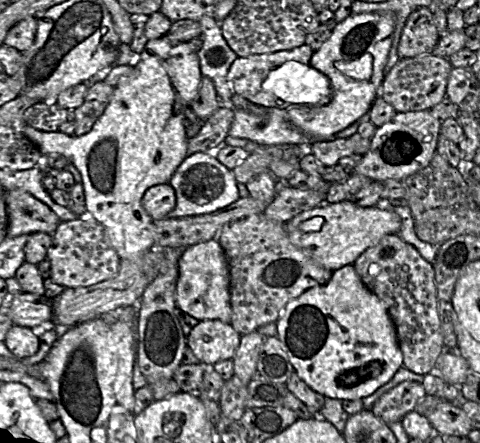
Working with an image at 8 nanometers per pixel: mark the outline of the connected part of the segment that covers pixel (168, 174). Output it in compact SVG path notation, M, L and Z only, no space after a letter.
M165 35L160 38L148 41L143 51L135 57L133 73L120 79L120 81L114 88L113 95L105 111L98 118L98 120L95 122L92 129L88 133L81 136L75 136L66 135L60 131L45 132L35 129L27 124L21 124L19 126L19 130L39 149L43 156L49 154L61 154L65 156L68 161L73 164L75 168L80 172L82 177L81 183L83 184L84 189L87 214L91 214L96 222L98 222L102 226L109 243L115 249L120 260L127 259L133 262L141 262L141 258L146 252L156 248L154 247L154 238L152 234L153 219L143 209L141 205L141 199L144 192L149 187L156 184L169 183L169 180L171 179L177 167L188 156L188 139L186 137L184 127L184 112L187 107L191 106L202 77L203 76L201 74L197 52L194 52L189 47L187 42L171 42L167 35Z

